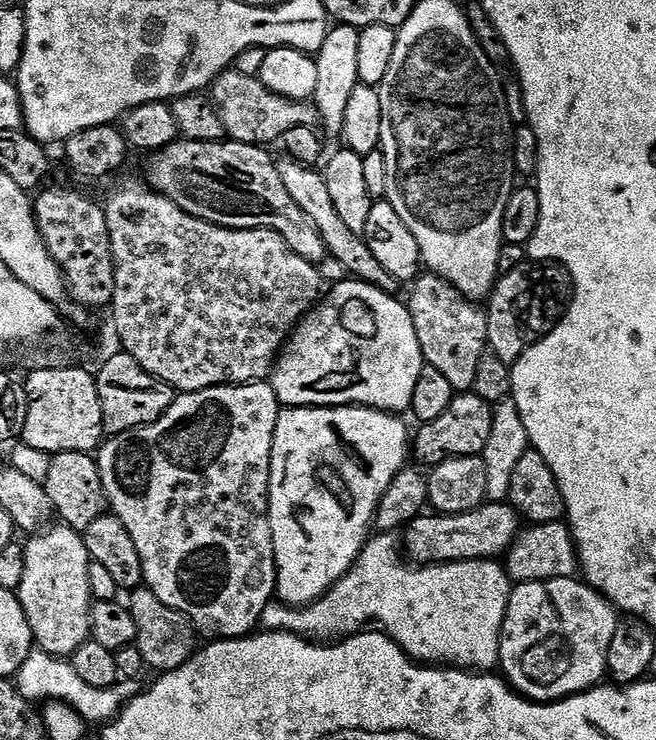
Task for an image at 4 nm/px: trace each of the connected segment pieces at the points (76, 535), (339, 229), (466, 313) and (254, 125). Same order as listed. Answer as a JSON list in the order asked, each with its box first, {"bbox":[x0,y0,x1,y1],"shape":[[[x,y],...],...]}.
[{"bbox":[18,526,93,658],"shape":[[[67,526],[49,527],[47,530],[33,535],[32,541],[24,544],[26,554],[26,571],[22,573],[22,586],[18,590],[20,605],[26,614],[26,622],[30,622],[32,639],[35,647],[51,656],[70,658],[89,640],[92,634],[90,614],[93,599],[90,590],[90,574],[88,573],[88,551],[81,533]]]},{"bbox":[275,158,398,293],"shape":[[[287,158],[277,159],[275,165],[278,178],[282,178],[282,186],[286,186],[286,194],[290,194],[290,198],[294,198],[294,206],[298,206],[298,210],[302,210],[302,214],[306,214],[306,218],[310,218],[314,230],[318,230],[324,243],[325,253],[333,256],[338,262],[342,262],[349,277],[365,280],[366,283],[381,288],[383,292],[395,293],[398,281],[390,274],[386,274],[386,270],[382,270],[378,258],[374,258],[374,254],[370,254],[370,246],[366,246],[363,236],[356,236],[354,230],[349,230],[342,223],[338,210],[334,210],[334,201],[330,199],[330,190],[326,186],[323,175],[315,167],[299,164],[296,160]]]},{"bbox":[406,274,488,394],"shape":[[[421,274],[411,281],[410,288],[412,293],[406,296],[406,303],[425,365],[444,375],[457,394],[472,391],[478,362],[482,362],[488,348],[487,311],[440,276]]]},{"bbox":[210,70,320,146],"shape":[[[234,70],[223,72],[210,85],[210,99],[216,108],[218,118],[222,118],[225,137],[243,144],[259,144],[272,146],[272,143],[283,141],[286,130],[294,130],[294,126],[306,126],[319,129],[320,115],[315,103],[307,100],[290,100],[274,94],[259,76],[238,74]]]}]

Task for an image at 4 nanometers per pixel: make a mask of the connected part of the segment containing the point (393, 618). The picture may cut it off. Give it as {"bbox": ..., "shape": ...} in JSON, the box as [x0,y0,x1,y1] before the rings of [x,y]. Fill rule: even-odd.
{"bbox":[260,533,514,673],"shape":[[[397,533],[373,535],[352,569],[325,596],[298,609],[270,603],[260,616],[260,624],[267,631],[292,632],[313,642],[344,640],[376,625],[404,653],[425,666],[491,673],[500,662],[500,635],[514,587],[505,565],[471,560],[400,568],[400,556],[402,560]]]}

